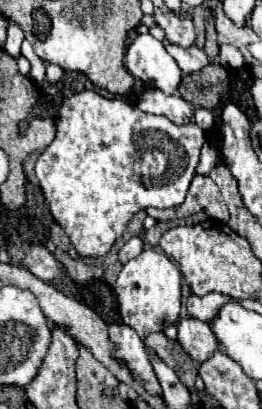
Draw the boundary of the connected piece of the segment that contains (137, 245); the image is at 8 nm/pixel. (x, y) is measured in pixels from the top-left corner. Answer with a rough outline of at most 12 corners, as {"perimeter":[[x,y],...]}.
{"perimeter":[[132,237],[120,249],[120,261],[136,257],[144,243]]}

